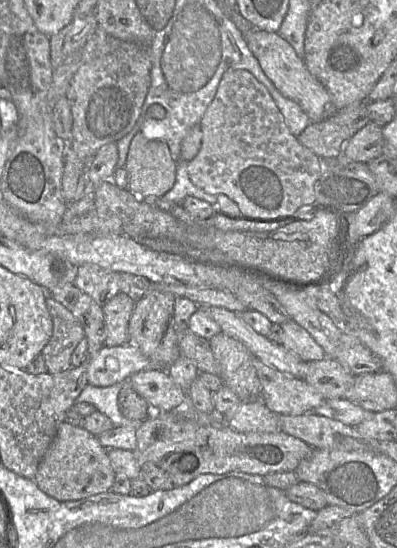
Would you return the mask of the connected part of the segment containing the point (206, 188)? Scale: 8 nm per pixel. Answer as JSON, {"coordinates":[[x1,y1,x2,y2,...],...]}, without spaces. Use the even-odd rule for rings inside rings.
{"coordinates":[[225,71,200,125,201,147,187,165,189,179,196,187,211,195,227,196,238,205,242,215,258,220,293,216,316,207,315,184,321,175,320,158,291,133,267,88,250,72]]}

